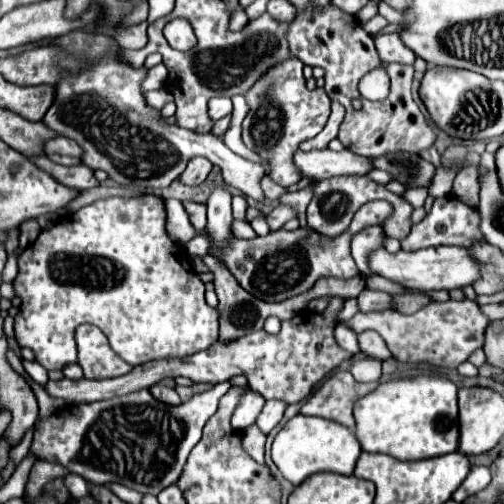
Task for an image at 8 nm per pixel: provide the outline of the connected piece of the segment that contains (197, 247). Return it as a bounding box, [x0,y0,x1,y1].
[185,235,209,255]

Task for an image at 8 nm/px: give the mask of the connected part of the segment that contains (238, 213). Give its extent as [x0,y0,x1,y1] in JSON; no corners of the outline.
[233,195,247,221]

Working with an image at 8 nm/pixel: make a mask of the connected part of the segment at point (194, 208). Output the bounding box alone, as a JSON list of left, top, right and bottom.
[183,201,207,231]

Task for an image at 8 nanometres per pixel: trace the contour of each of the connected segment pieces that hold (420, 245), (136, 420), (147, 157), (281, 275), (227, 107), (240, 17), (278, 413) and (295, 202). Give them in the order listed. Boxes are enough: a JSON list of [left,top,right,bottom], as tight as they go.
[[401,197,485,251],[29,381,231,495],[43,29,265,201],[223,201,393,301],[209,97,233,121],[229,5,247,31],[257,401,287,433],[279,185,311,227]]

